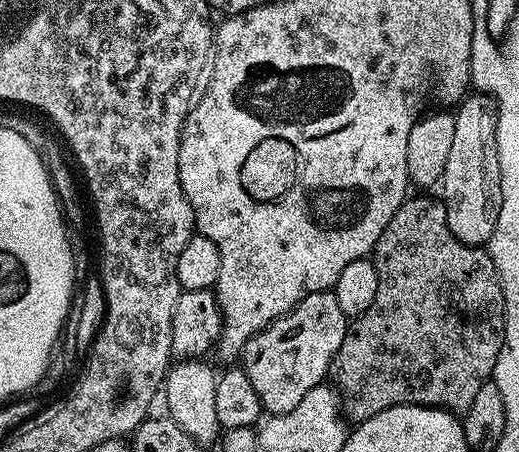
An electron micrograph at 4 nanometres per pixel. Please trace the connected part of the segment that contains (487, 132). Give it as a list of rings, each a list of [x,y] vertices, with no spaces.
[[[468,94],[454,112],[455,130],[450,157],[441,180],[441,200],[447,211],[451,233],[468,246],[480,248],[494,233],[502,206],[502,175],[499,170],[497,102],[489,94]]]

